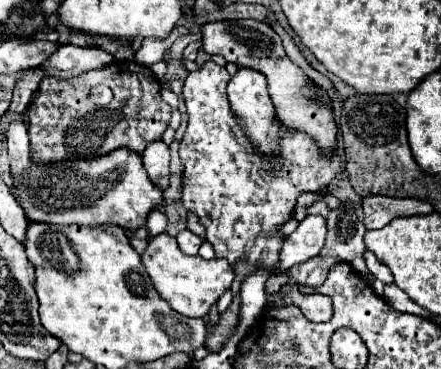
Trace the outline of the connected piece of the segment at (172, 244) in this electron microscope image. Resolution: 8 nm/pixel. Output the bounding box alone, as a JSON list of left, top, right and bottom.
[141,233,235,317]

